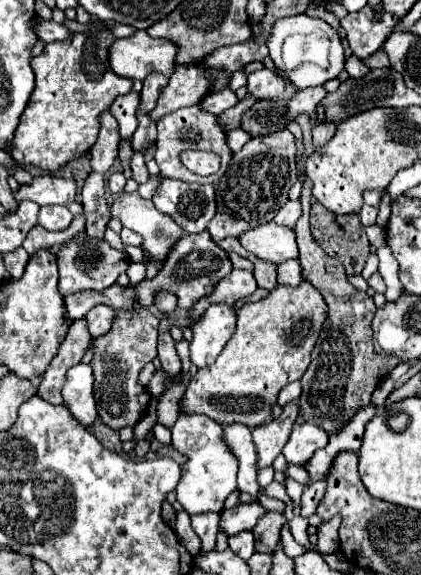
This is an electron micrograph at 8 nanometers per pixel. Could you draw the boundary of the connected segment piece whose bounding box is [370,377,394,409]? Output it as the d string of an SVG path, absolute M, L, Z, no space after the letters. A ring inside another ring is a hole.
M386 377L376 389L374 389L374 393L372 393L372 401L370 403L374 403L374 407L382 407L384 405L384 401L386 401L386 397L390 395L390 391L394 389L394 381L390 379L390 377Z

